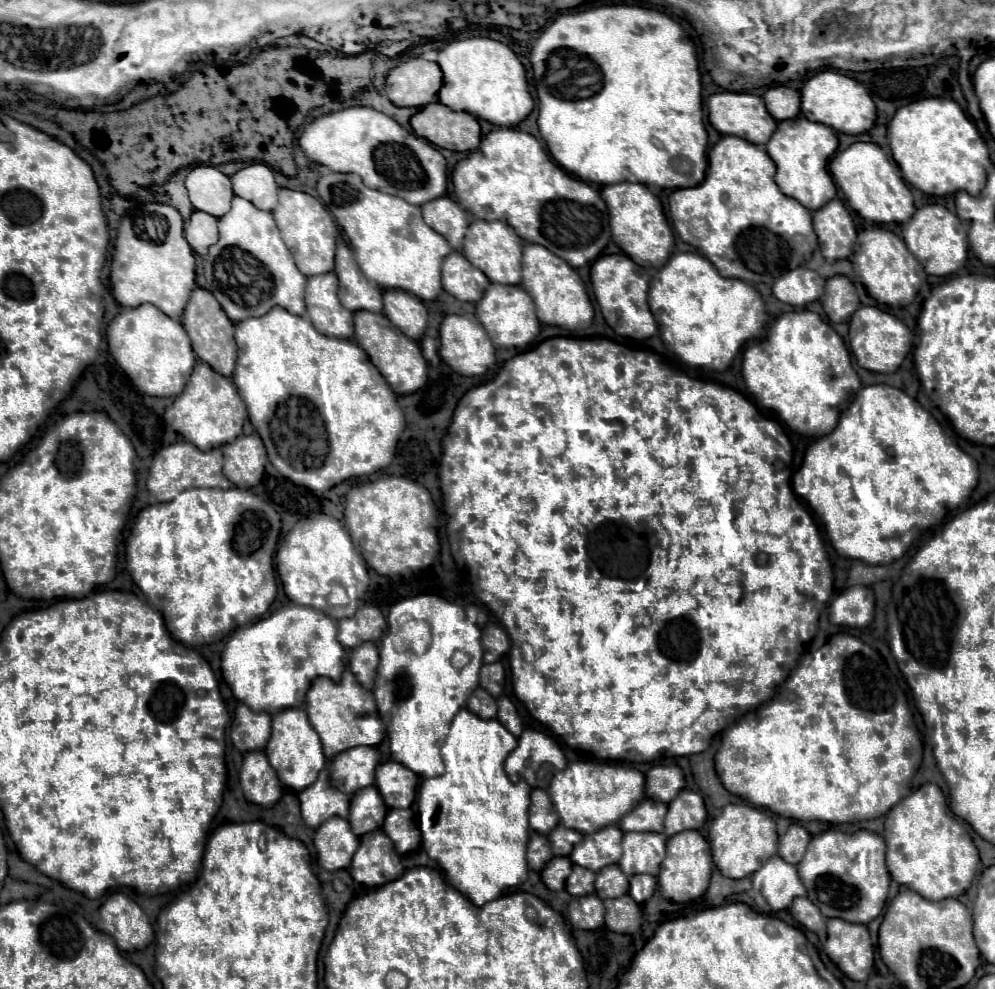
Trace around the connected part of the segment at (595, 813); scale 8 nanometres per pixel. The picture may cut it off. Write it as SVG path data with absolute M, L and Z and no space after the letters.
M574 761L552 777L548 795L560 815L560 823L588 835L600 827L616 825L624 815L628 815L628 811L632 811L632 807L636 807L636 803L644 799L644 773L602 761Z

